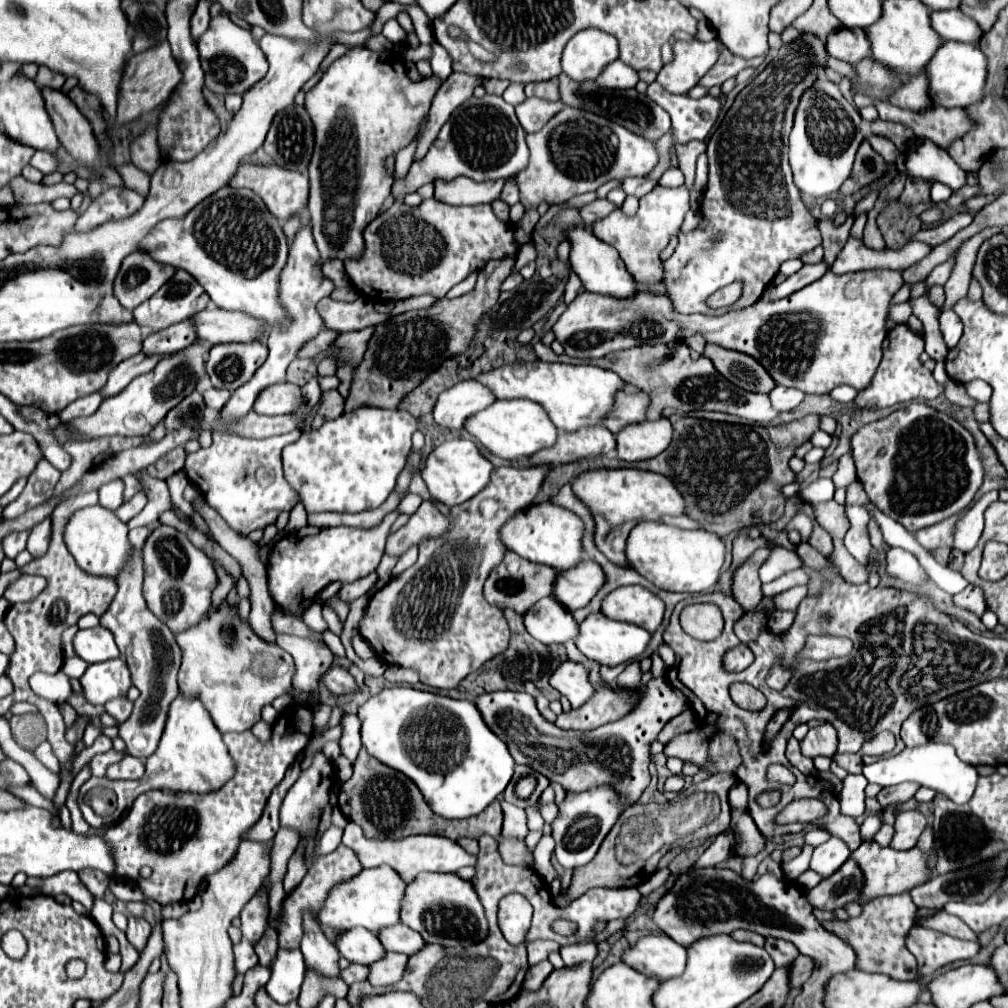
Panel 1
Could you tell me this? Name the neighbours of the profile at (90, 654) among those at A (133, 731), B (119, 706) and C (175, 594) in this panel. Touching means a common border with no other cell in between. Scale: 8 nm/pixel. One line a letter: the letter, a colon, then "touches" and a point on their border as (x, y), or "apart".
A: touches (113, 637)
B: apart
C: apart

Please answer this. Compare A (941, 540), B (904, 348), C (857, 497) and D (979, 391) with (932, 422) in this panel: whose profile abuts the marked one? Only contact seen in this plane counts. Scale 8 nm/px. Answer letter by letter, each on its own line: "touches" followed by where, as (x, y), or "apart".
A: touches (939, 521)
B: touches (906, 403)
C: touches (865, 490)
D: apart

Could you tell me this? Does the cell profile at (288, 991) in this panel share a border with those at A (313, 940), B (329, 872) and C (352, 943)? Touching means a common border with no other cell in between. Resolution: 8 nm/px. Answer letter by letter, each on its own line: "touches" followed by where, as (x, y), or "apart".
A: touches (303, 958)
B: touches (288, 950)
C: apart

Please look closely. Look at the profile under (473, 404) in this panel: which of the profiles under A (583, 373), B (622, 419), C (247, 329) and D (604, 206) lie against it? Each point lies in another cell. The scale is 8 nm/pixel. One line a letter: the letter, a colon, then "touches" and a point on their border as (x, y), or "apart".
A: touches (487, 387)
B: apart
C: apart
D: apart

